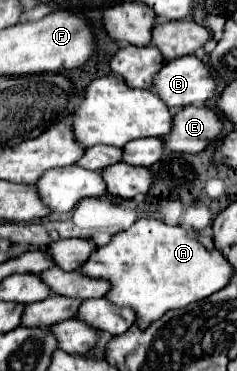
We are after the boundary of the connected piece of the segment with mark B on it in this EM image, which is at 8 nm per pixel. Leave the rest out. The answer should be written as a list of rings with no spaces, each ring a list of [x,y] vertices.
[[[192,56],[166,62],[152,80],[154,94],[168,108],[202,104],[214,96],[214,76],[210,68]]]

